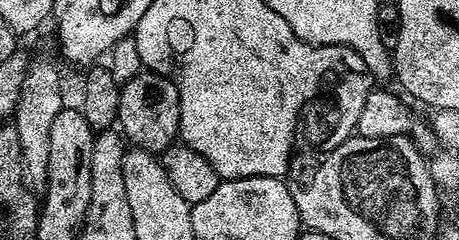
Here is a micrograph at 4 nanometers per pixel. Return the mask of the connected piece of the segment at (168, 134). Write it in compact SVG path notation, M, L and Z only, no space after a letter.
M142 69L135 77L121 84L117 123L122 136L136 150L162 153L179 139L179 89L167 75Z

